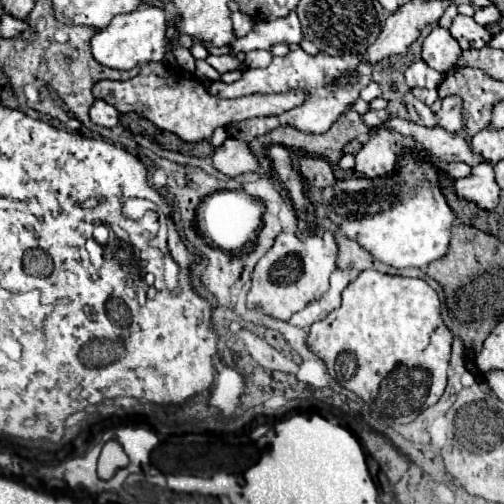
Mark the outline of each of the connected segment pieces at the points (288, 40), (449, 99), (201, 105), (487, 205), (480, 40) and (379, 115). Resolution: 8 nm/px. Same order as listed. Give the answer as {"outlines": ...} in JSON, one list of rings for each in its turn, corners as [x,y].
{"outlines":[[[[292,10],[284,18],[274,18],[274,20],[264,20],[256,22],[252,30],[238,38],[232,44],[232,52],[250,52],[250,50],[270,50],[274,44],[298,44],[302,40],[302,30],[300,30],[300,20],[296,12]]],[[[446,96],[442,100],[442,108],[436,112],[436,118],[438,118],[438,126],[450,134],[464,130],[462,128],[462,100],[458,100],[458,96]]],[[[162,62],[144,64],[140,74],[126,80],[126,82],[114,82],[114,80],[100,80],[92,88],[94,98],[108,102],[118,112],[138,112],[146,120],[150,120],[158,130],[172,132],[180,136],[186,142],[198,142],[208,140],[212,132],[218,126],[228,126],[230,122],[248,120],[254,116],[268,116],[268,114],[282,114],[306,100],[306,94],[302,90],[292,90],[288,94],[250,94],[234,100],[220,100],[208,94],[206,86],[194,78],[178,74],[174,68],[166,68]]],[[[486,162],[472,166],[472,174],[454,182],[460,198],[476,202],[482,210],[494,210],[500,200],[500,186],[494,180],[494,168]]],[[[458,14],[452,20],[450,34],[458,40],[458,44],[460,44],[462,50],[484,48],[492,40],[492,34],[488,32],[486,26],[480,26],[470,16],[462,16],[462,14]]],[[[368,110],[366,114],[362,114],[362,120],[364,120],[364,124],[368,126],[368,128],[372,128],[372,126],[378,126],[378,124],[382,124],[382,120],[386,120],[390,114],[386,112],[386,110]]]]}

